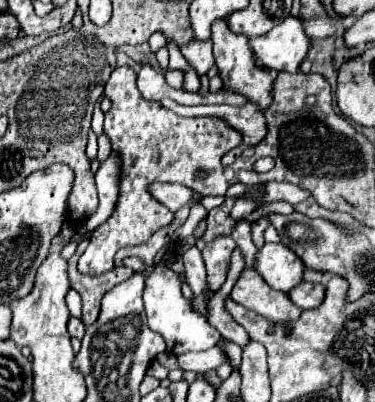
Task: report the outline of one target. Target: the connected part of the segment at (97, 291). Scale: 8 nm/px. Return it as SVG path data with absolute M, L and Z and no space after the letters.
M80 243L70 262L68 262L68 274L70 274L70 282L72 288L82 296L82 322L86 326L94 324L98 320L100 314L100 300L102 296L114 288L116 284L124 282L126 278L130 278L134 272L128 267L114 267L110 272L106 272L104 276L84 276L78 272L76 264L80 254L85 251L88 243Z

